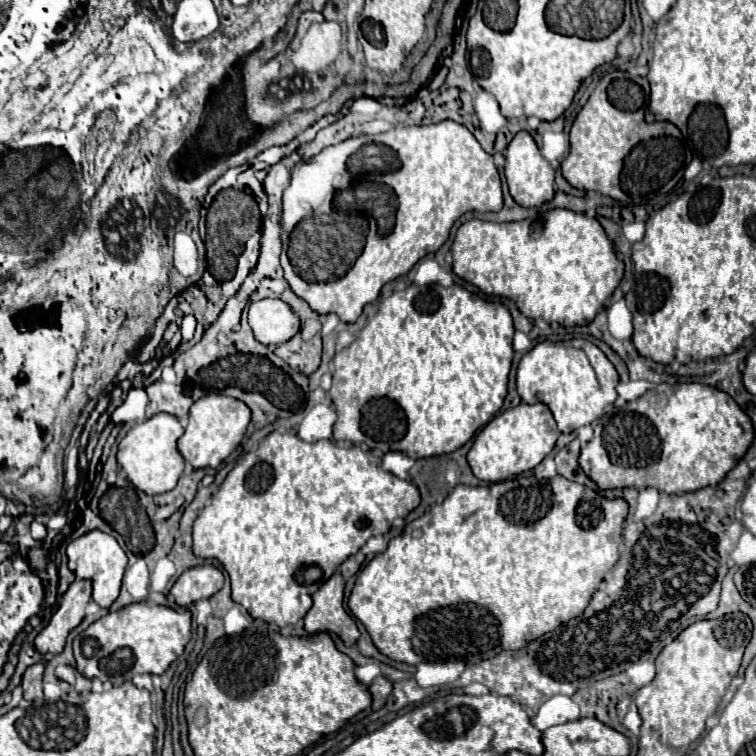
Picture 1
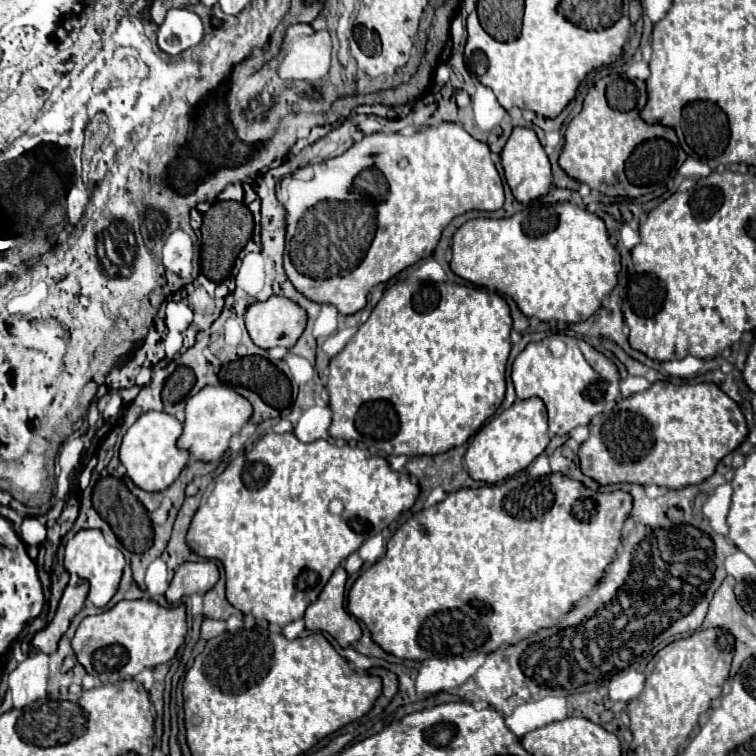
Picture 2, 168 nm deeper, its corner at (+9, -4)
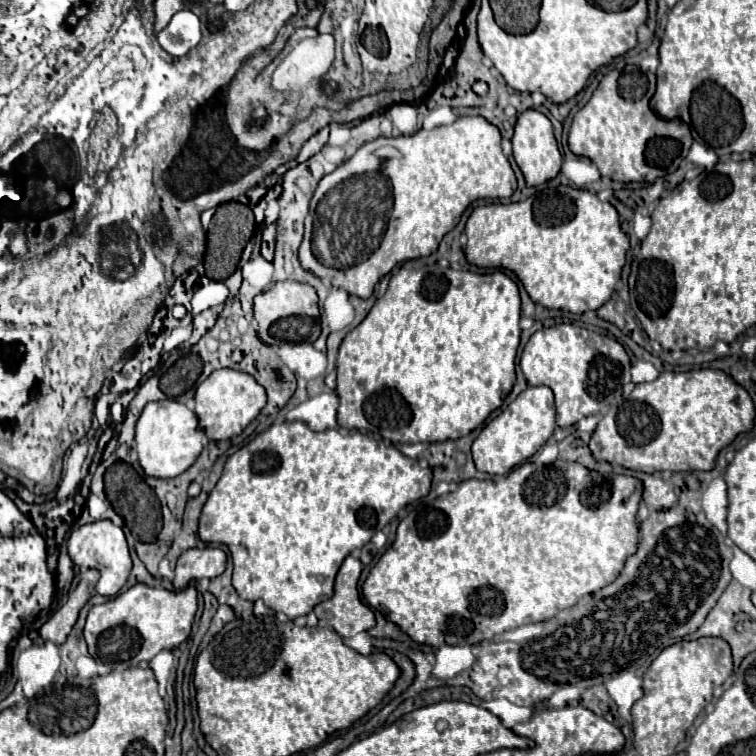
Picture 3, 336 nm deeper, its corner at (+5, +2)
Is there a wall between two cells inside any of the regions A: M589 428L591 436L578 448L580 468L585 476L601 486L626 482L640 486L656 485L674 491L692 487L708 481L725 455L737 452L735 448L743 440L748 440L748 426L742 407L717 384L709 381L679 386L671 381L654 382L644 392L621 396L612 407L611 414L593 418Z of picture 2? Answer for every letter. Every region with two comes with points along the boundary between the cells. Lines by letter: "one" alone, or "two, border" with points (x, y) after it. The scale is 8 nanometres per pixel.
A: one

